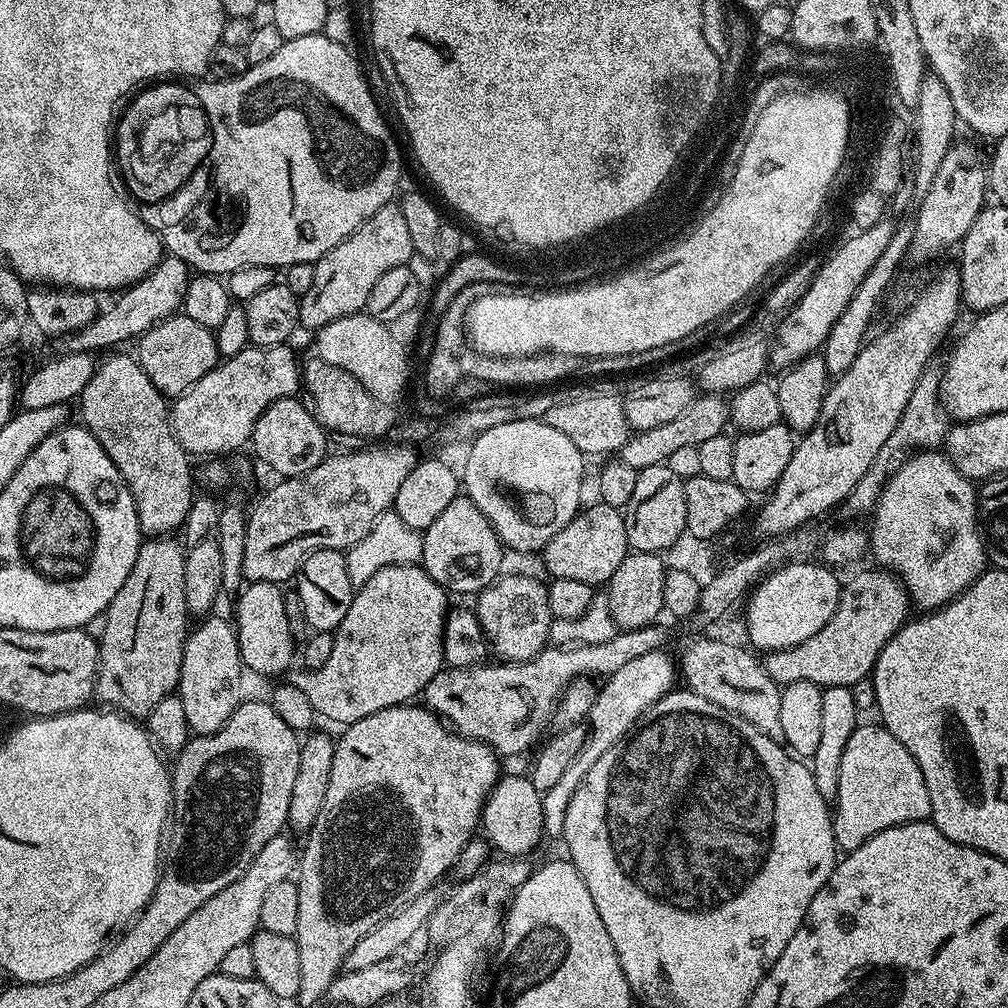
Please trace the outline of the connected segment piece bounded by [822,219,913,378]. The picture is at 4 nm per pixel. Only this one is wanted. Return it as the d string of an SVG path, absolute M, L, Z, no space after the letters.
M911 219L895 225L886 250L882 250L881 256L874 261L874 266L867 272L866 278L862 278L858 290L854 290L854 298L850 298L850 302L846 302L846 310L842 310L842 316L838 318L838 322L834 322L834 326L830 326L830 334L822 349L829 377L835 378L846 374L846 370L850 370L850 365L854 363L854 358L858 358L858 354L863 350L870 336L868 327L871 326L872 319L875 318L876 311L879 310L880 303L883 302L884 295L888 292L888 287L895 282L896 275L900 272L900 263L905 263L908 247L912 245L912 225Z

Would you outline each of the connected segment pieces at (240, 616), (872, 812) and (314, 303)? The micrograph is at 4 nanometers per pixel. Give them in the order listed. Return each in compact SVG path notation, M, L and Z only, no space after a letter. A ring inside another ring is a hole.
M270 582L249 583L240 594L240 601L236 604L236 620L234 619L240 647L240 663L249 673L257 672L260 676L276 676L284 671L287 673L293 667L294 641L286 622L286 606L281 585Z
M861 723L850 734L850 742L846 742L846 751L842 753L842 770L838 774L838 794L832 812L832 829L837 849L847 854L858 850L862 842L874 838L874 834L882 834L882 830L890 830L899 824L913 824L919 820L928 820L932 814L930 794L926 790L926 778L922 778L922 770L918 770L918 762L914 762L914 754L894 738L888 729L879 723Z
M399 203L382 206L354 234L350 234L334 250L317 260L314 270L314 282L306 295L299 297L299 327L319 330L330 322L343 316L354 316L364 312L366 298L370 298L370 289L377 284L378 278L394 266L407 264L413 255L410 234L406 231L406 221Z

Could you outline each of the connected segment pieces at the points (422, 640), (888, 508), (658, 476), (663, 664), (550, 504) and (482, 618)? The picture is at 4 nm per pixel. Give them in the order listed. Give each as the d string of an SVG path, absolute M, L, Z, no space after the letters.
M419 563L390 565L378 570L368 582L355 589L350 610L346 610L346 618L342 618L333 635L334 650L330 650L330 658L326 658L321 668L293 671L290 676L292 687L306 694L317 717L324 719L325 716L339 726L370 718L370 714L378 714L378 710L415 701L430 678L445 667L444 624L450 611L448 599L446 589L434 582Z
M916 450L901 463L900 467L888 477L884 486L884 493L880 495L880 501L876 503L874 515L871 517L872 528L870 527L870 556L877 560L879 567L885 572L891 572L899 578L904 589L908 591L908 599L913 605L916 604L920 610L935 610L943 604L948 604L954 597L964 593L977 578L986 571L986 553L984 551L984 537L981 525L978 523L978 492L973 481L967 480L960 475L960 471L949 462L947 455L940 450Z
M667 463L639 469L634 495L622 510L631 551L664 554L667 548L672 548L679 542L680 535L685 535L688 526L685 483L685 480L678 478L678 474L674 474L674 470L668 468Z
M661 650L642 654L642 658L634 658L626 662L626 666L614 670L614 674L599 685L596 701L586 721L584 745L580 748L578 758L574 758L574 762L570 762L570 766L567 767L566 774L558 778L558 786L550 786L550 790L543 793L544 831L549 837L563 837L566 806L570 806L570 798L574 798L586 774L590 774L594 762L598 762L598 758L602 758L606 750L613 748L634 727L641 714L650 710L650 706L654 706L654 702L658 702L665 694L673 691L675 684L672 683L678 680L678 664L666 653L667 651Z
M543 419L509 422L505 425L494 426L488 429L476 439L471 441L472 449L468 452L468 457L464 460L464 472L462 468L462 492L468 497L470 502L474 502L474 506L478 506L478 510L482 510L482 514L486 514L486 518L492 523L492 529L496 532L496 536L500 539L501 545L505 549L513 548L516 552L536 552L539 553L550 542L550 538L554 538L554 534L558 534L558 530L562 530L581 511L580 504L580 487L584 484L584 460L585 453L578 450L578 446L574 446L574 442L570 442L570 438L566 438L566 434L561 434L558 430L554 430L554 426L544 423Z
M507 574L477 595L474 611L493 655L505 663L533 660L549 643L553 615L549 608L547 585L530 576Z

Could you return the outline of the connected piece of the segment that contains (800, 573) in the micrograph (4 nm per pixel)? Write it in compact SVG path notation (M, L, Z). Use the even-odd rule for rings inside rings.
M788 562L783 566L777 567L775 570L769 571L751 589L750 595L747 597L748 604L748 640L747 643L753 649L759 650L761 653L777 652L778 650L786 650L798 646L798 642L806 642L806 638L811 638L814 634L818 634L818 630L822 630L822 626L826 626L826 622L830 622L830 618L834 614L834 610L840 601L840 590L842 587L841 577L836 577L831 567L825 566L823 563L815 562Z

